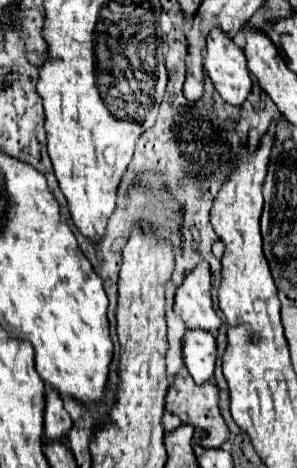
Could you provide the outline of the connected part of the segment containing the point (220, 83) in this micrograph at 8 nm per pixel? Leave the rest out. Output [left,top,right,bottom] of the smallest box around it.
[205,31,251,105]

